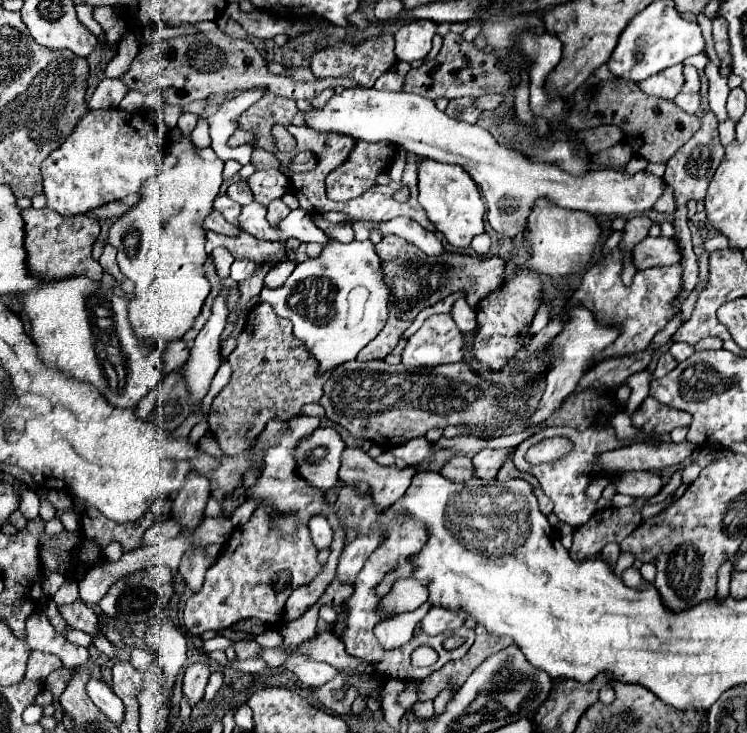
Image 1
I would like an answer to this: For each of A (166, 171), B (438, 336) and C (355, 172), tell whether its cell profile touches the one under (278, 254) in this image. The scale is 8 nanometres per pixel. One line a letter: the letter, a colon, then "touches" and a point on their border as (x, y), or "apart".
A: touches (205, 244)
B: apart
C: apart

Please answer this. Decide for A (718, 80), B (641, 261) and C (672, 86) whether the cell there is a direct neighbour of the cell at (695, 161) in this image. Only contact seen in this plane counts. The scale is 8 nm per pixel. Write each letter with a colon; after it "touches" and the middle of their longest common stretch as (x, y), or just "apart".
A: touches (714, 115)
B: touches (681, 246)
C: apart

